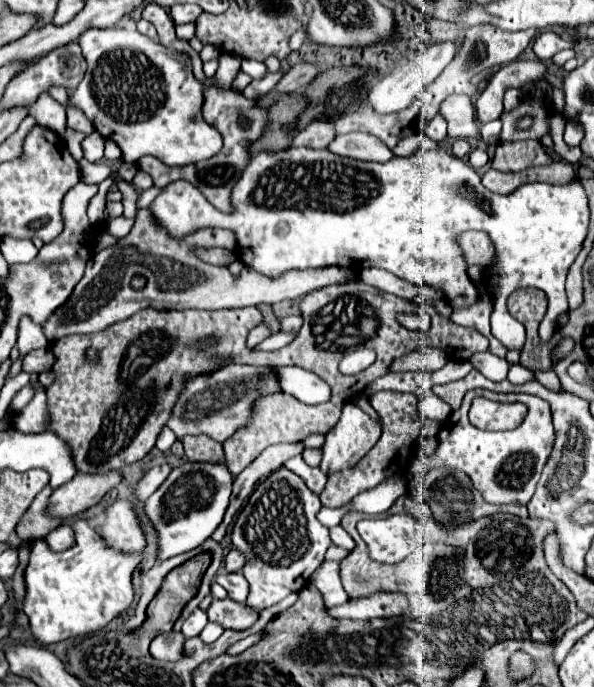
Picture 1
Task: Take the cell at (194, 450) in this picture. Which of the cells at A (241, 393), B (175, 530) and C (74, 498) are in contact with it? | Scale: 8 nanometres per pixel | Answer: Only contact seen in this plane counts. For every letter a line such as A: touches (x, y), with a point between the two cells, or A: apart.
A: touches (195, 436)
B: touches (204, 462)
C: apart

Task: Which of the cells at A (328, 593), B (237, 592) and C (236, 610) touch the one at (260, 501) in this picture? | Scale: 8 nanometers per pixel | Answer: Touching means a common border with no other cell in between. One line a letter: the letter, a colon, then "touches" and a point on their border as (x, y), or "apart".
A: touches (315, 570)
B: touches (247, 585)
C: touches (251, 607)

